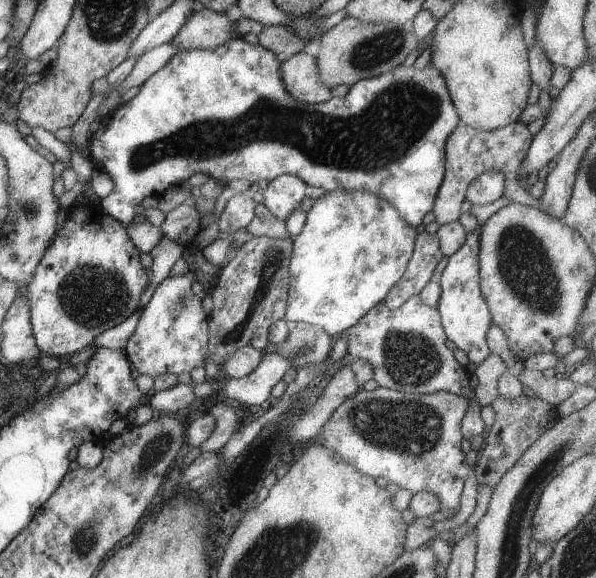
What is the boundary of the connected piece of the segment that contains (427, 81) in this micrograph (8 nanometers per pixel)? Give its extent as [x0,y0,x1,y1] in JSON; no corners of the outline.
[87,36,460,228]

